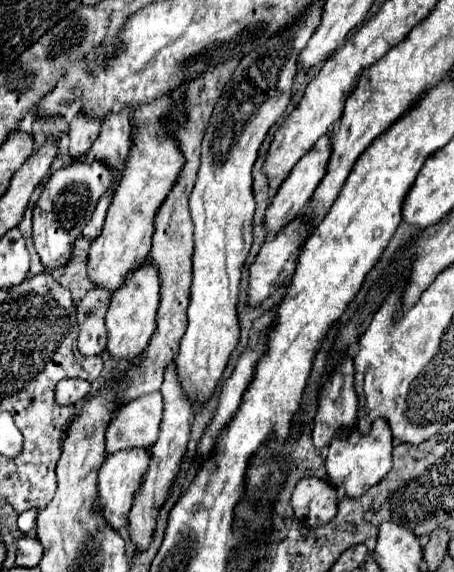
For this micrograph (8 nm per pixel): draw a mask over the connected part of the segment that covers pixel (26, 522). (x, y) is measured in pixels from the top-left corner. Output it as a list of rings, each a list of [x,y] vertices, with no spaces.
[[[30,509],[30,511],[24,511],[20,517],[18,517],[18,529],[22,535],[28,535],[30,529],[34,527],[34,519],[36,519],[36,511]]]

